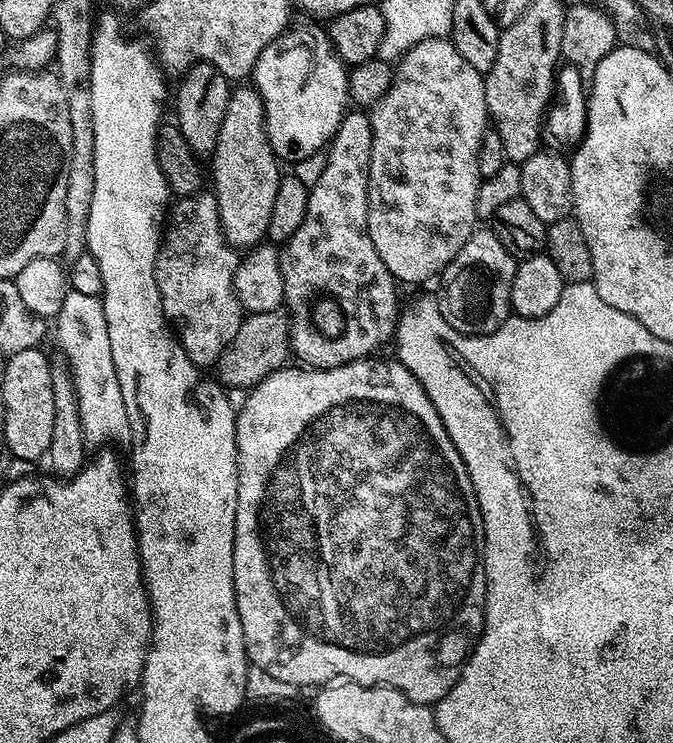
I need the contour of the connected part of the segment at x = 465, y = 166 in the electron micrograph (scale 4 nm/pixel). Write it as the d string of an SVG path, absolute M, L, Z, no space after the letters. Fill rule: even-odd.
M439 36L427 39L426 42L418 42L395 65L390 90L370 110L372 118L372 149L370 150L370 166L368 167L368 233L370 242L374 242L374 250L378 250L378 258L386 262L386 270L401 285L424 284L427 280L435 281L443 273L444 269L466 246L466 242L472 237L478 221L474 202L478 196L478 186L482 179L478 170L478 148L484 141L484 133L489 131L490 121L486 102L486 90L484 89L484 76L458 50L453 46L451 39Z

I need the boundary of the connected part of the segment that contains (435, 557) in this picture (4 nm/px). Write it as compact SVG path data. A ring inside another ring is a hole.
M365 358L363 360L351 360L337 368L327 370L313 370L307 366L285 366L274 374L270 374L263 382L256 385L247 393L244 405L239 405L236 414L236 461L238 462L238 510L234 522L234 594L238 606L238 618L242 622L242 634L244 635L244 649L248 652L249 661L255 667L266 670L278 682L290 682L299 686L316 684L324 686L329 682L336 682L343 678L354 684L371 684L373 686L387 686L403 692L406 698L410 698L416 704L435 705L458 682L460 671L472 655L476 641L480 633L484 631L484 595L486 594L486 574L484 573L484 523L480 507L474 494L474 486L470 482L470 474L466 474L466 466L454 446L450 442L450 434L446 434L446 426L442 426L442 418L438 418L438 410L430 402L426 390L402 366L395 358L389 360L376 360L377 358Z

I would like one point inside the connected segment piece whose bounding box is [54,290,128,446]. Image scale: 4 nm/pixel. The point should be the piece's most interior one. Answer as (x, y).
(81, 330)

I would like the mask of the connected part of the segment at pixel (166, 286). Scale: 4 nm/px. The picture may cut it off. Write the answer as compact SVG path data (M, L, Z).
M201 190L192 196L181 196L171 205L166 216L160 249L156 255L156 281L158 294L162 298L164 317L172 325L181 346L195 364L215 365L226 346L230 346L234 334L238 334L238 326L244 321L246 313L240 307L234 290L234 274L239 264L240 256L237 249L224 238L218 202L211 191Z

